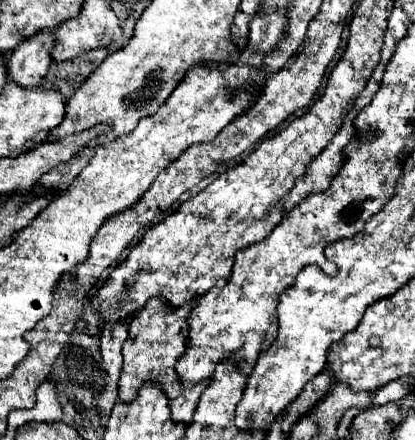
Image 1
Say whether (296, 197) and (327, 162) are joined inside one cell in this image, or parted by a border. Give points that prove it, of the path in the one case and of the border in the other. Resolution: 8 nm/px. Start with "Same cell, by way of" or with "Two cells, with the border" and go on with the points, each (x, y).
Same cell, by way of (294, 193), (305, 187), (309, 181)

